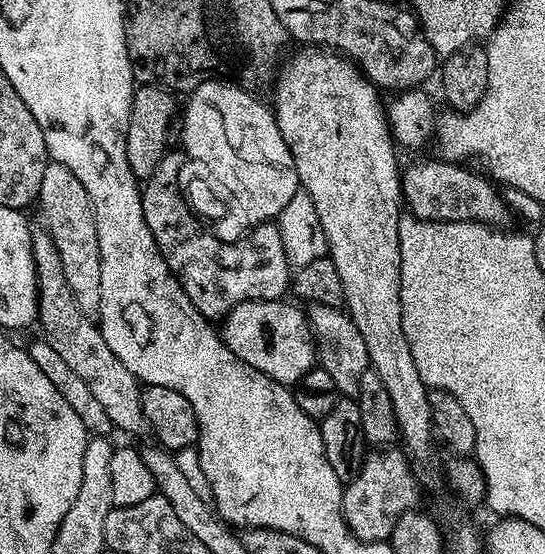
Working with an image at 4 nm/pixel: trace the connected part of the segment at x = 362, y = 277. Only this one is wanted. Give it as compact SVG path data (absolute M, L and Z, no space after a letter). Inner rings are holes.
M303 46L286 57L282 61L281 67L275 77L273 93L275 92L275 104L273 111L275 121L281 130L281 138L285 138L285 146L289 146L289 154L293 154L293 162L297 166L299 183L302 191L309 194L313 202L313 210L317 210L317 218L321 222L321 230L327 239L327 255L331 257L333 266L337 266L337 275L341 278L341 286L345 290L343 299L345 311L350 316L351 321L361 330L361 338L365 338L365 350L369 350L370 371L381 378L381 386L385 386L389 400L392 402L393 414L396 416L396 426L398 428L398 439L401 447L412 461L427 460L431 456L431 447L437 444L437 433L435 425L431 423L431 403L427 397L429 389L425 382L421 382L421 374L417 374L417 362L413 362L413 350L409 350L409 342L405 338L405 326L401 322L401 242L399 241L399 222L401 219L401 205L403 204L403 186L401 183L401 167L399 160L395 157L397 143L391 134L391 126L388 120L388 109L385 107L385 100L382 100L380 89L376 88L346 56L334 51L324 50L318 46Z

